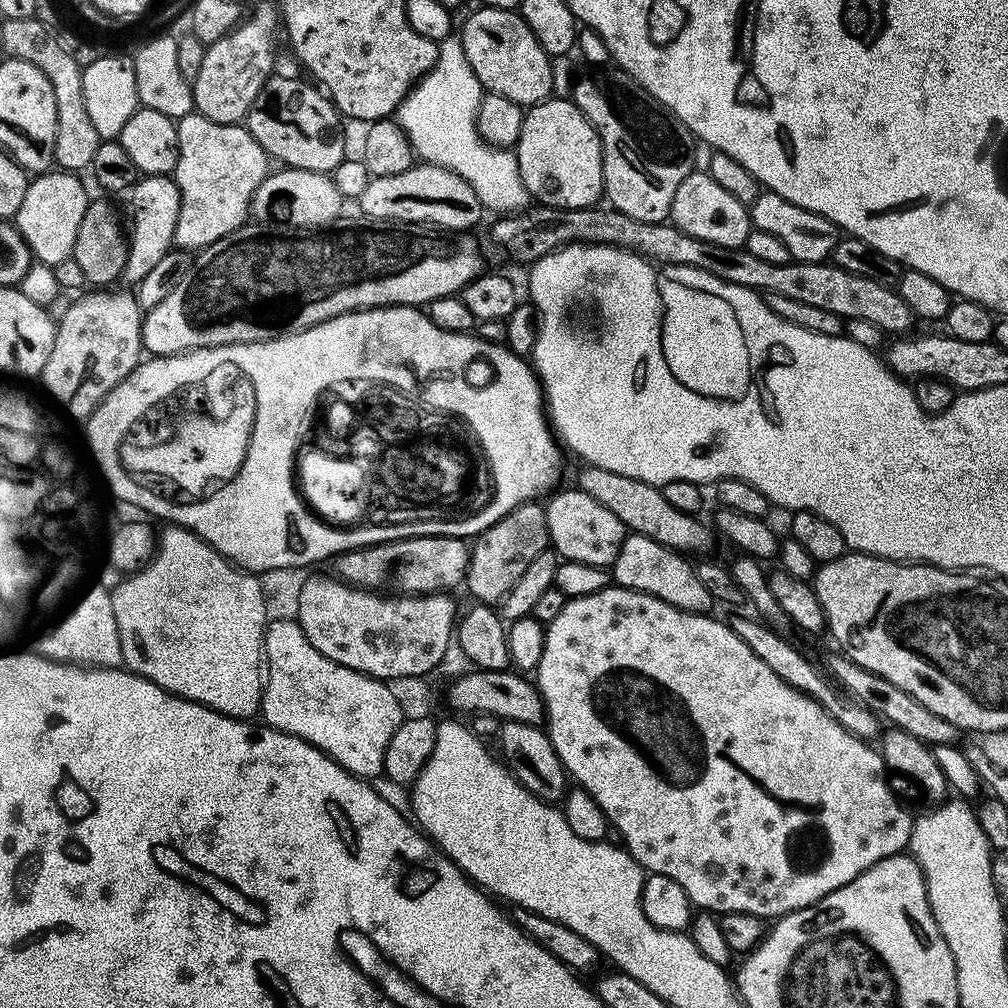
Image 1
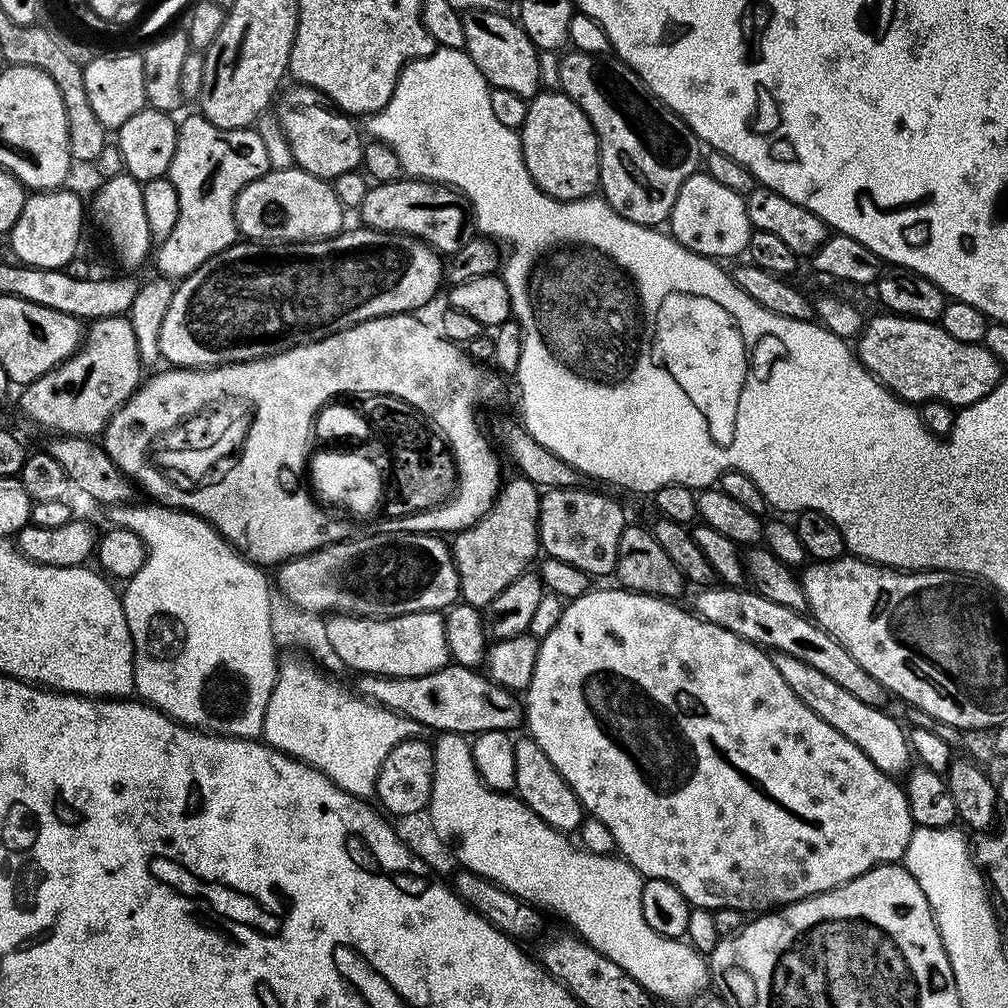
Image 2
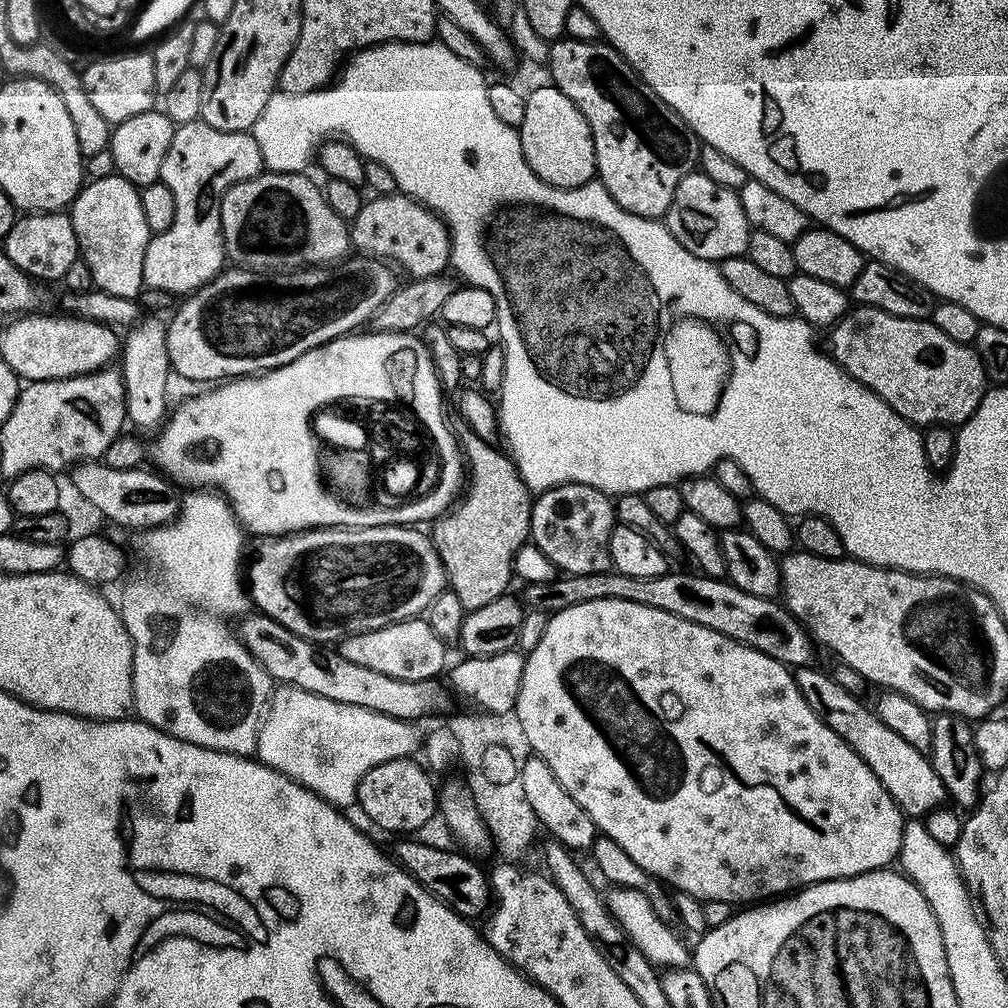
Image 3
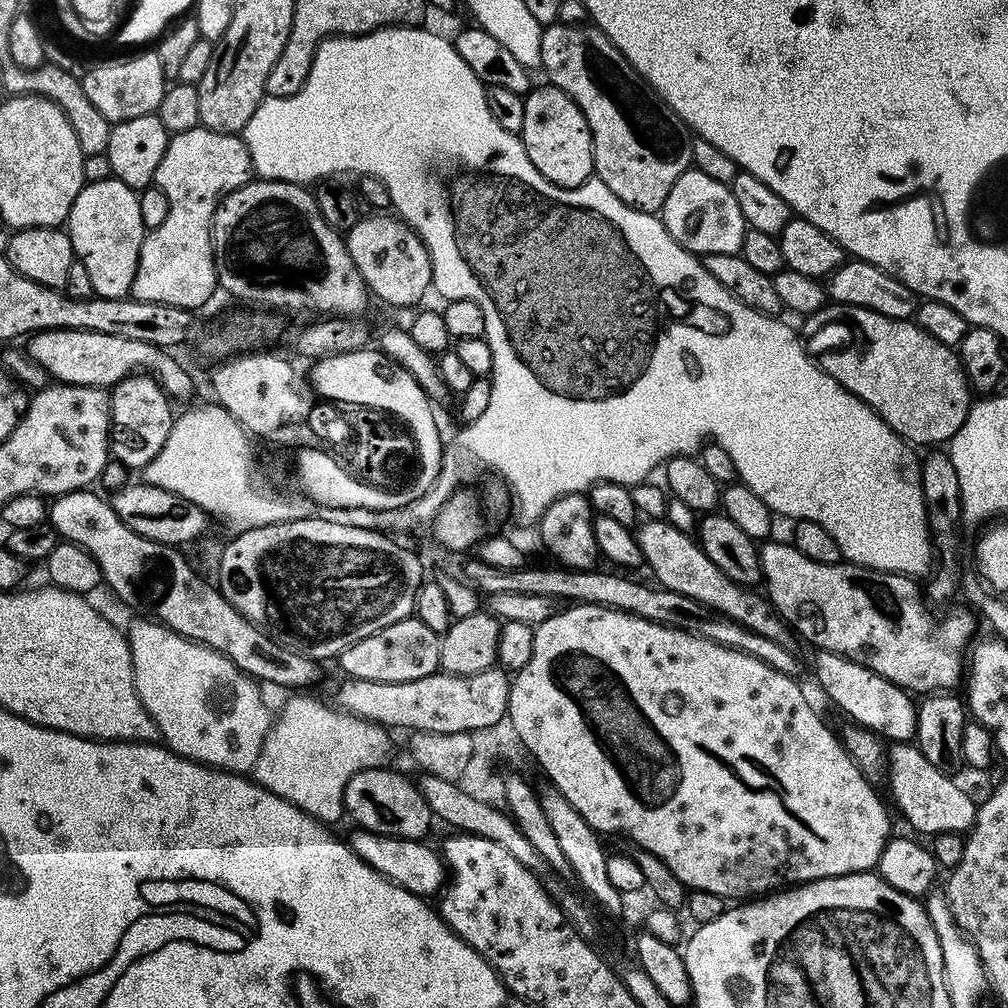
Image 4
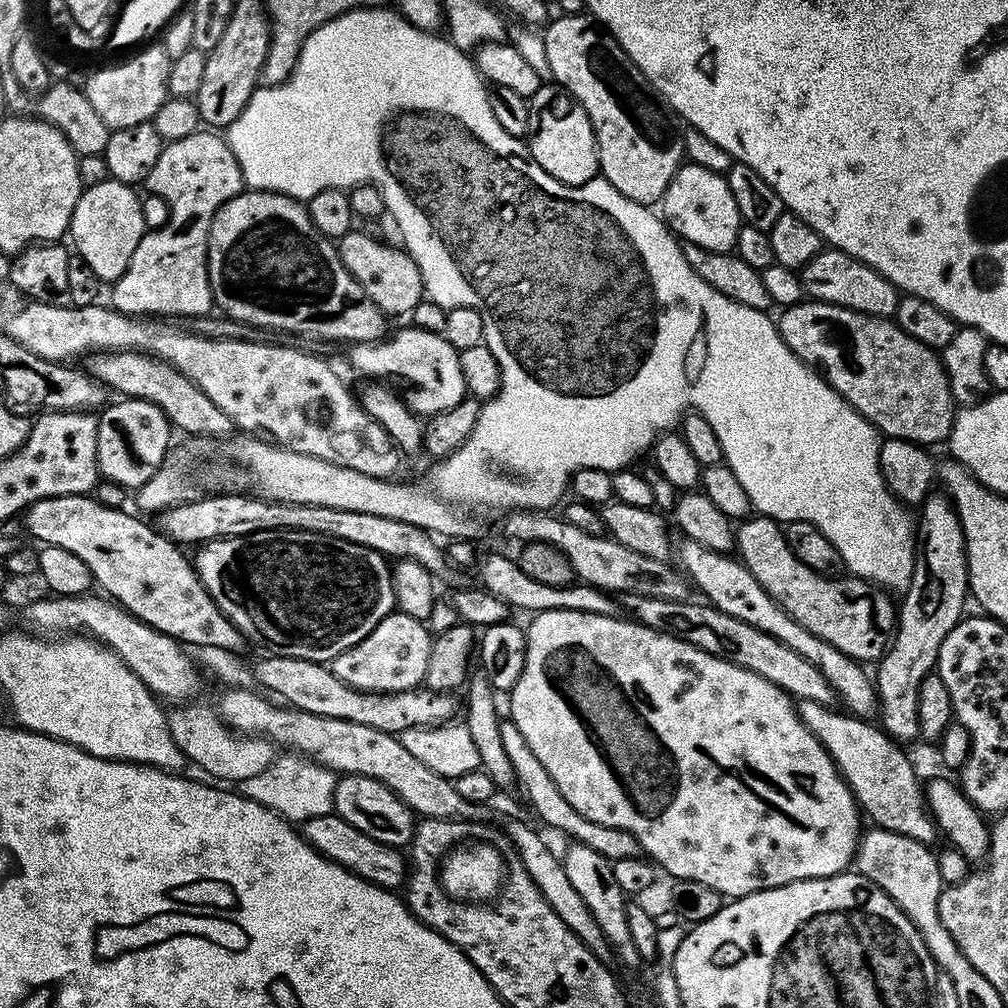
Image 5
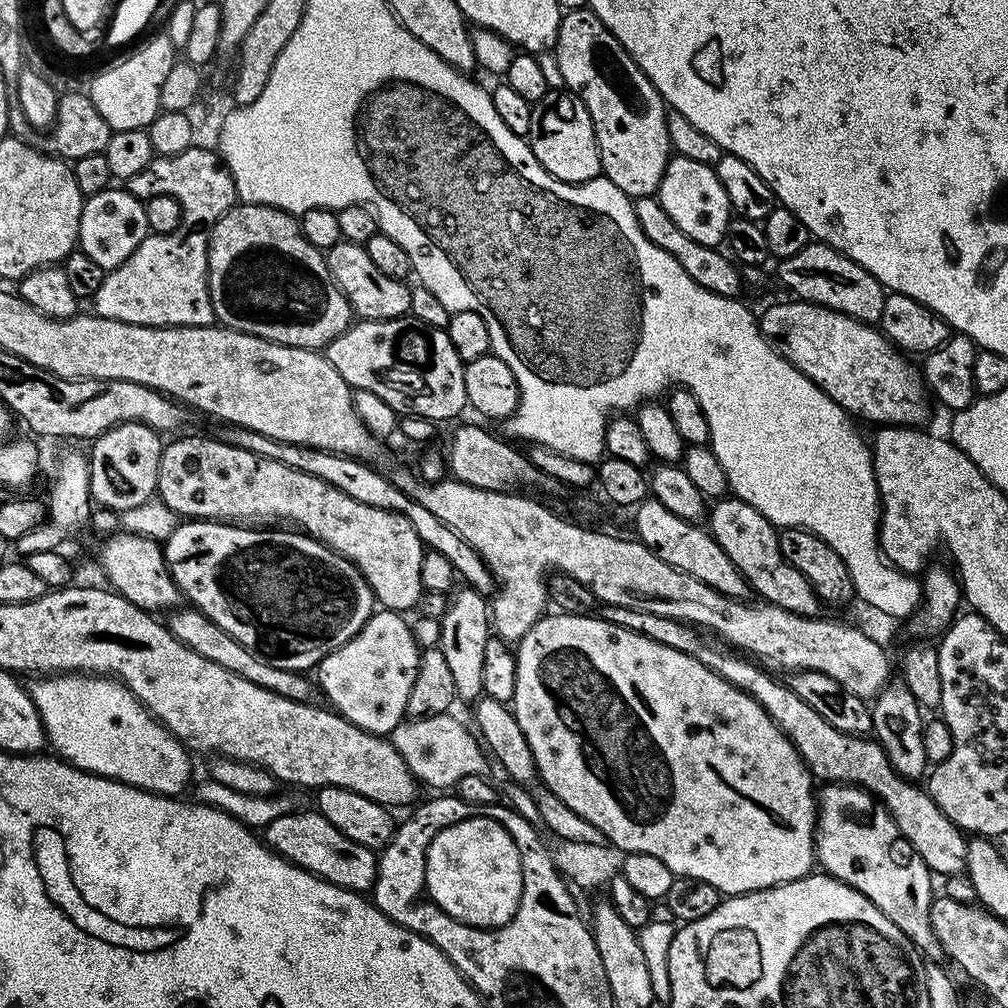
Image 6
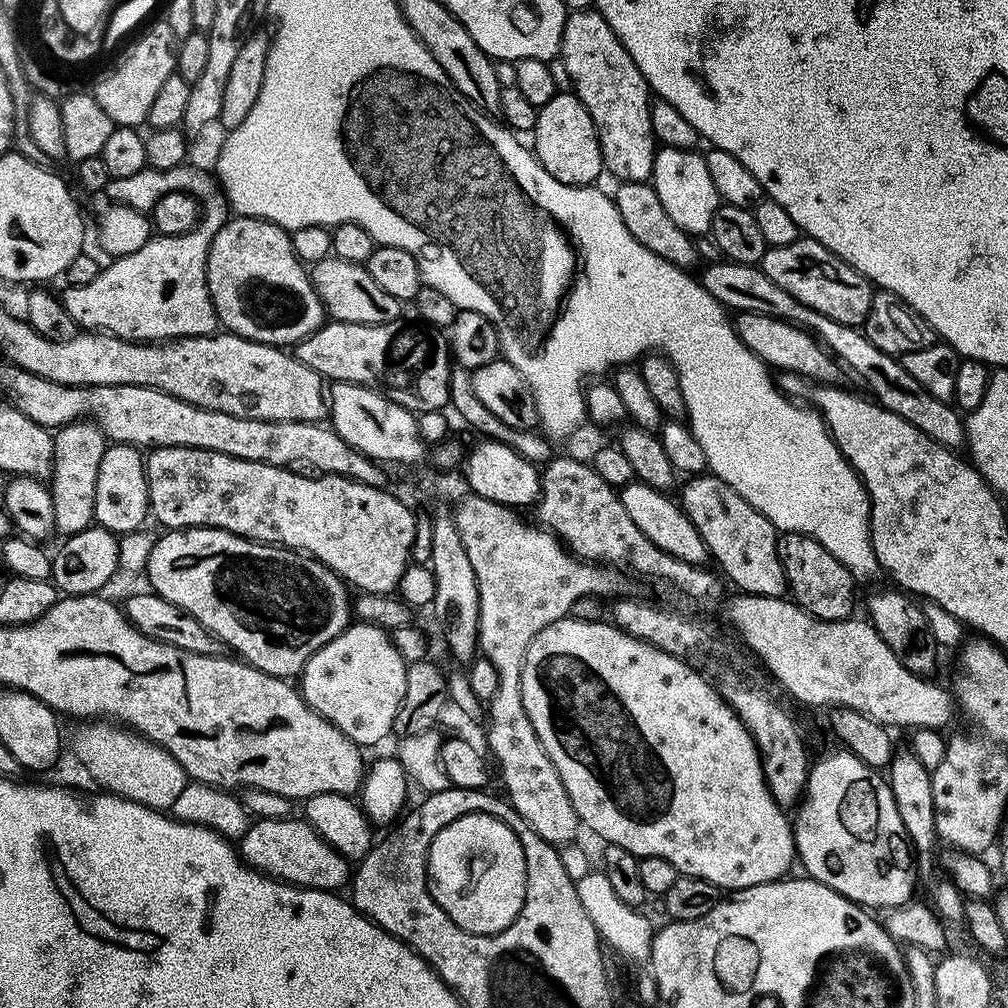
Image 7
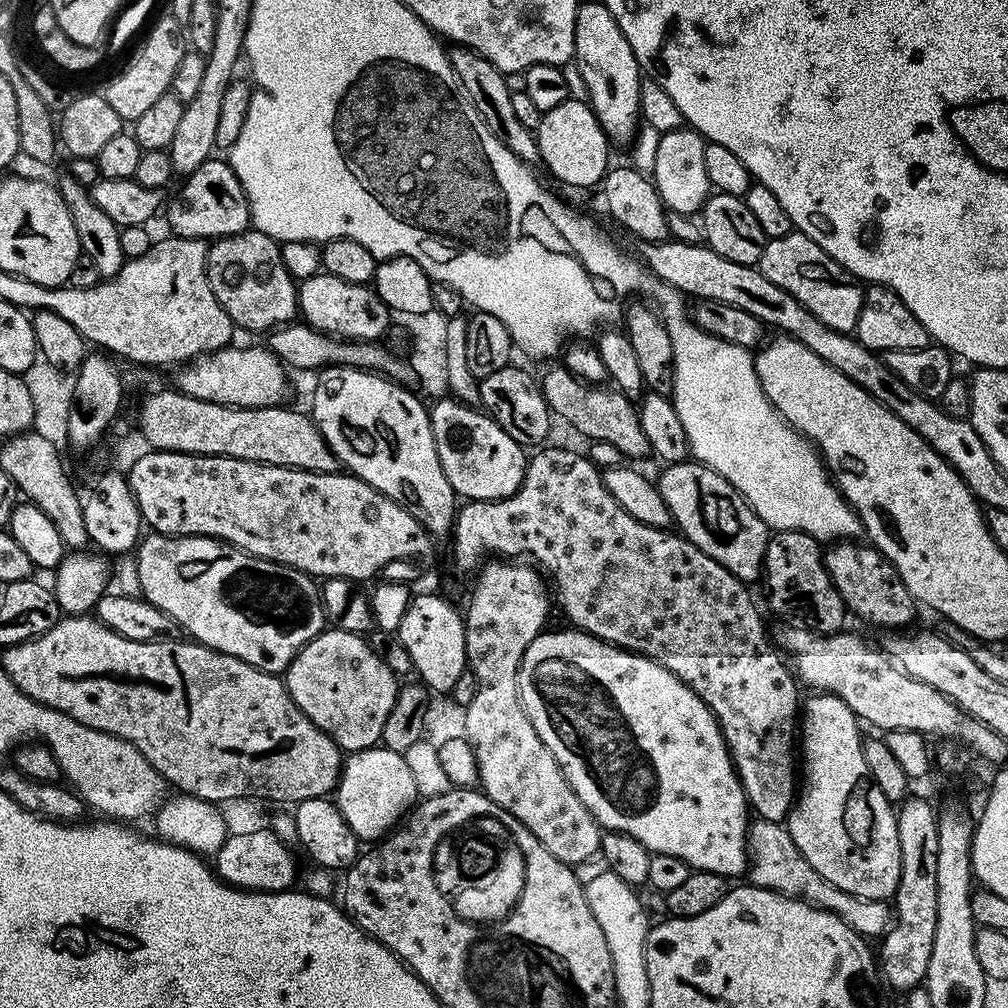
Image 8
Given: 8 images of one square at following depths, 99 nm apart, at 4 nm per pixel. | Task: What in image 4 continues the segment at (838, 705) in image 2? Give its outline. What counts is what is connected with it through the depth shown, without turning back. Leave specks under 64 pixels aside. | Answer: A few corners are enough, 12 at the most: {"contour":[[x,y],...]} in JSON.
{"contour":[[915,743],[886,752],[896,808],[928,838],[967,833],[977,801]]}

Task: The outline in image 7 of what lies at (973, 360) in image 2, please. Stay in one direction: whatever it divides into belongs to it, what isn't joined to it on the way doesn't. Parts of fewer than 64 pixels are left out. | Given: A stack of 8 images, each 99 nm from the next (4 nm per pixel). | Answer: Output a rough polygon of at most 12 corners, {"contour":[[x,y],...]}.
{"contour":[[736,312],[736,332],[769,369],[816,382],[842,372],[797,324]]}

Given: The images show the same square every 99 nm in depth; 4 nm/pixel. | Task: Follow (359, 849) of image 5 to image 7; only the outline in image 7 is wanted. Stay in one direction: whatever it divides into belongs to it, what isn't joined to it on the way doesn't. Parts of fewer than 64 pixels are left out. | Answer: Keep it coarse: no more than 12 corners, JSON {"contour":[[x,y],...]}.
{"contour":[[303,818],[253,819],[238,841],[255,872],[336,892],[350,861]]}

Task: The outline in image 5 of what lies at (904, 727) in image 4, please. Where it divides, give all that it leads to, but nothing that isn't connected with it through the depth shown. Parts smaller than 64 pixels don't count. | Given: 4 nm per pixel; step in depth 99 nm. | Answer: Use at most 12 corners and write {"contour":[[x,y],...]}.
{"contour":[[681,539],[675,563],[707,603],[822,670],[851,715],[872,718],[873,677],[810,634],[735,555]]}

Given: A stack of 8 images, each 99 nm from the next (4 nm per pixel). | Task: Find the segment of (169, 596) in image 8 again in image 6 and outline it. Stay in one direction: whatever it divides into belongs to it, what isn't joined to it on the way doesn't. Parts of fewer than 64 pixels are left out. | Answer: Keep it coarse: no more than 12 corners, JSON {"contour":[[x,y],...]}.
{"contour":[[189,519],[163,541],[191,607],[307,673],[377,607],[300,530]]}

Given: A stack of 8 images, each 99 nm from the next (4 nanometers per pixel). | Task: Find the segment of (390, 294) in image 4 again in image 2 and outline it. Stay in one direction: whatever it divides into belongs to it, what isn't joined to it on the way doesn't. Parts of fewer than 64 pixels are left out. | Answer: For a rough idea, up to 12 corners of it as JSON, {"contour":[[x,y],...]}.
{"contour":[[430,180],[369,187],[358,209],[380,232],[441,254],[470,238],[470,205]]}

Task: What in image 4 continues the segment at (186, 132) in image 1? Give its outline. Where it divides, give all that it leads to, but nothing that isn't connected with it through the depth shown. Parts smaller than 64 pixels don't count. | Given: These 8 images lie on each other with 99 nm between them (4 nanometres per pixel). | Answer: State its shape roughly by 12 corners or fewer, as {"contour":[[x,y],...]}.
{"contour":[[175,133],[133,300],[199,310],[217,291],[212,219],[253,179],[243,139]]}

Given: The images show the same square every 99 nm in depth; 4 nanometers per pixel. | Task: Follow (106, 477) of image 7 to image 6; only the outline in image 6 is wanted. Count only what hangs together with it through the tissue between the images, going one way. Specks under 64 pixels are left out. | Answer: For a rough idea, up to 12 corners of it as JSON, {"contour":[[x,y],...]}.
{"contour":[[126,422],[91,441],[90,490],[101,509],[157,495],[162,436]]}

